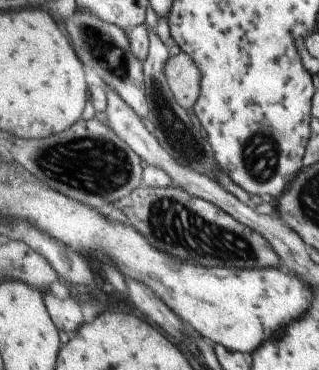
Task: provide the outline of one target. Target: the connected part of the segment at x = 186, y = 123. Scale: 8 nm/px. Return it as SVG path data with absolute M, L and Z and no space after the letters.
M150 29L150 53L144 61L144 77L146 80L146 92L149 93L150 116L155 130L154 135L157 137L159 144L174 158L180 165L193 169L199 174L206 174L211 180L217 180L220 173L220 167L216 163L216 158L203 130L197 129L193 125L193 119L189 111L184 109L176 101L173 91L169 86L165 67L167 66L169 56L169 46L165 45L154 29Z

